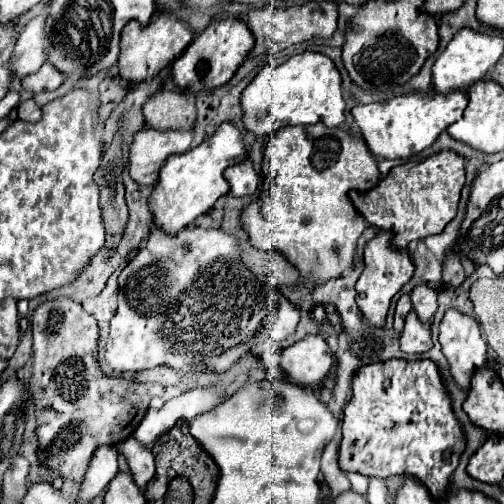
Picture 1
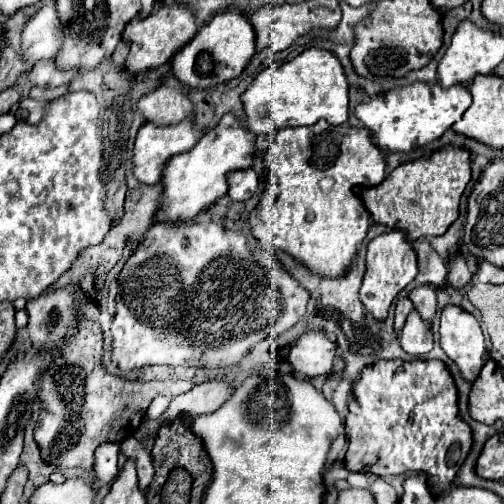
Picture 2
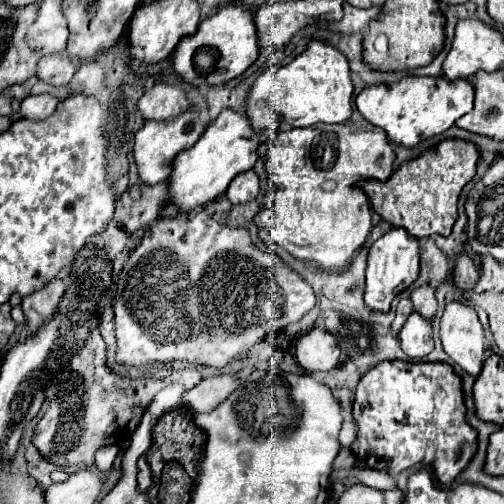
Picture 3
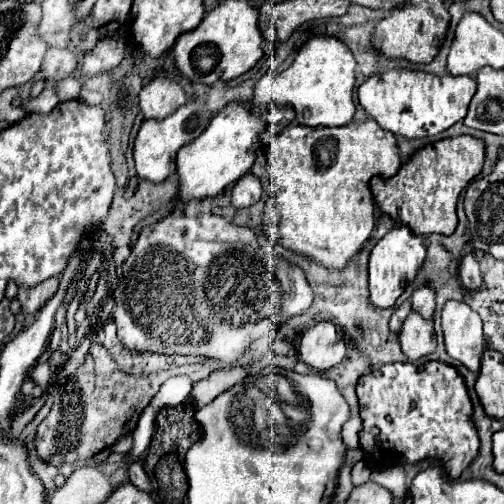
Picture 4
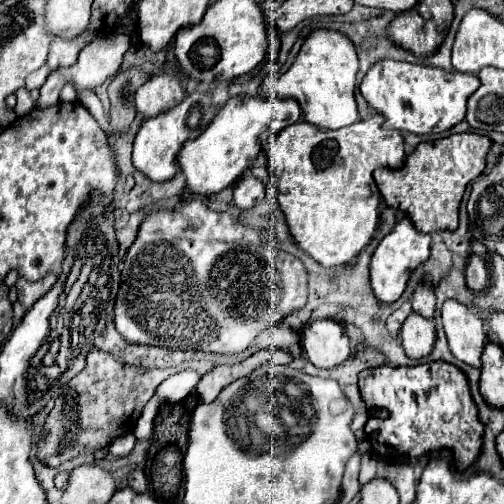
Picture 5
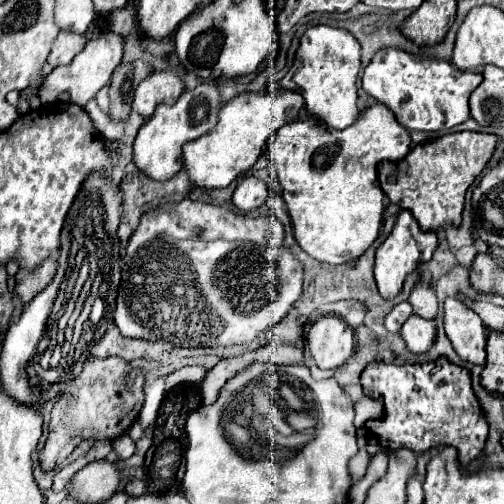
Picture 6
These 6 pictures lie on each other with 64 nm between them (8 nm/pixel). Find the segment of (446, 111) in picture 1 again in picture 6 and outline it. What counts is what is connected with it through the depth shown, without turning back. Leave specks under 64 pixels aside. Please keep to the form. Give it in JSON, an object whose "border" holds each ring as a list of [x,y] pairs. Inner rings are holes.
{"border":[[[400,48],[378,50],[362,74],[362,88],[378,102],[384,102],[404,128],[424,132],[452,128],[468,120],[468,100],[480,82],[482,74],[464,72],[450,60],[414,56]]]}

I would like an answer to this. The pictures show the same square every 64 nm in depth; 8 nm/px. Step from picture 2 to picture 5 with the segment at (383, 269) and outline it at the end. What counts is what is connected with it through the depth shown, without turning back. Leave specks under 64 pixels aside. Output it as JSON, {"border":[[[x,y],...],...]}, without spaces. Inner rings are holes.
{"border":[[[402,216],[398,220],[394,230],[378,244],[378,248],[372,256],[372,264],[370,264],[370,282],[372,282],[374,294],[380,302],[390,304],[402,296],[406,282],[410,278],[410,272],[428,260],[430,244],[432,244],[432,236],[418,232],[408,216]]]}

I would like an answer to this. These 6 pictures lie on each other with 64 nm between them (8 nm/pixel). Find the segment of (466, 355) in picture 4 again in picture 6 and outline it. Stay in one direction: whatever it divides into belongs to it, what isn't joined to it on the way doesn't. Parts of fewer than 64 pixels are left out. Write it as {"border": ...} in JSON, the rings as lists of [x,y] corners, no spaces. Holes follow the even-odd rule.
{"border":[[[446,298],[444,302],[444,330],[462,360],[472,364],[486,362],[488,328],[480,316],[458,298]]]}

